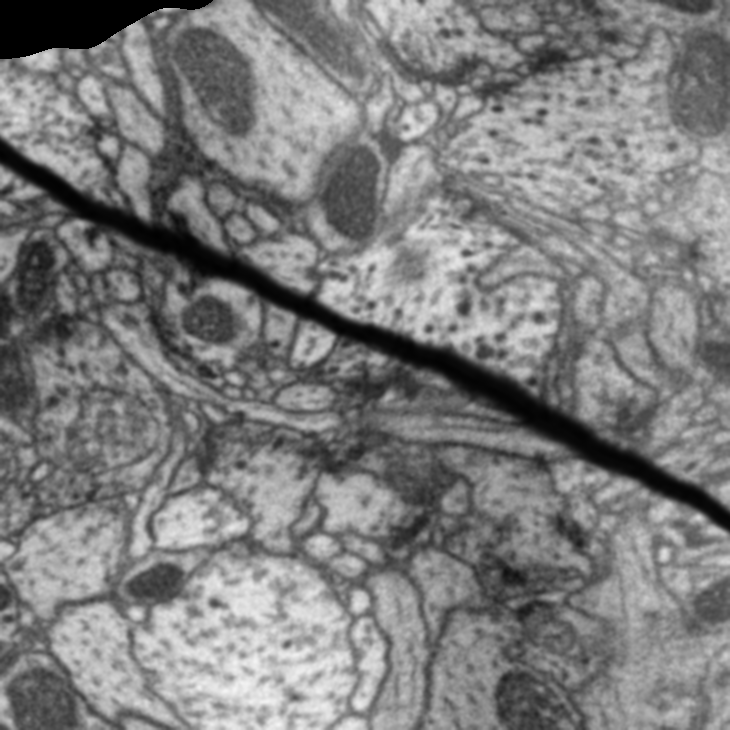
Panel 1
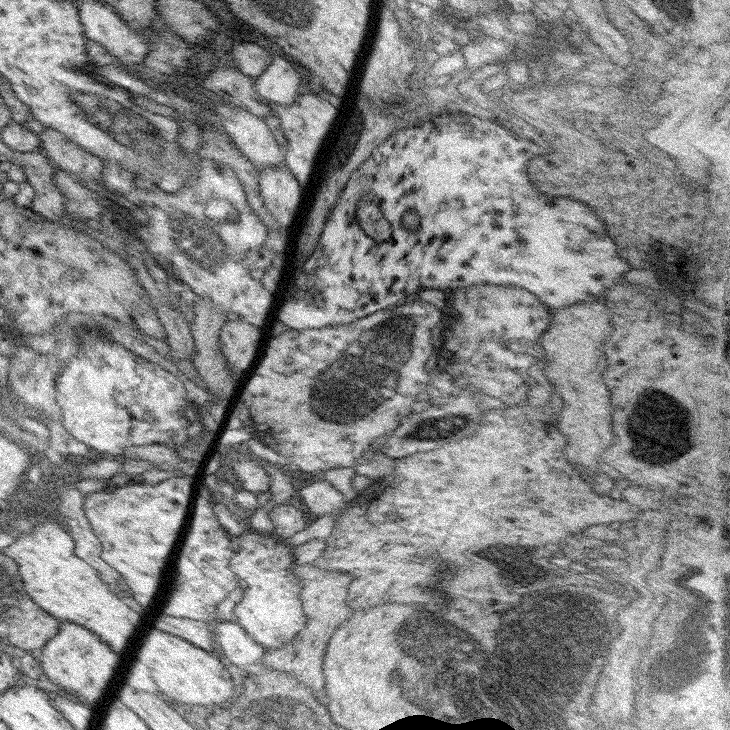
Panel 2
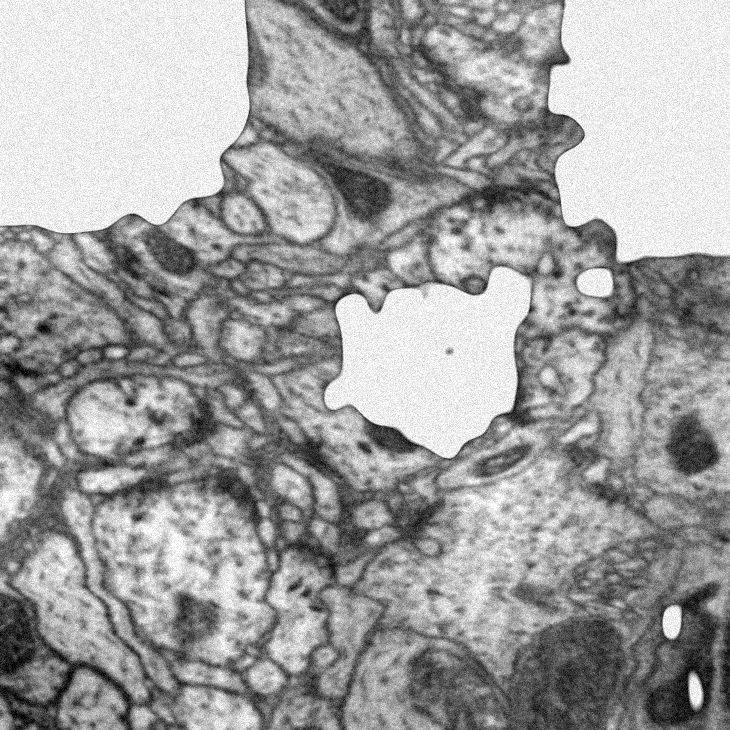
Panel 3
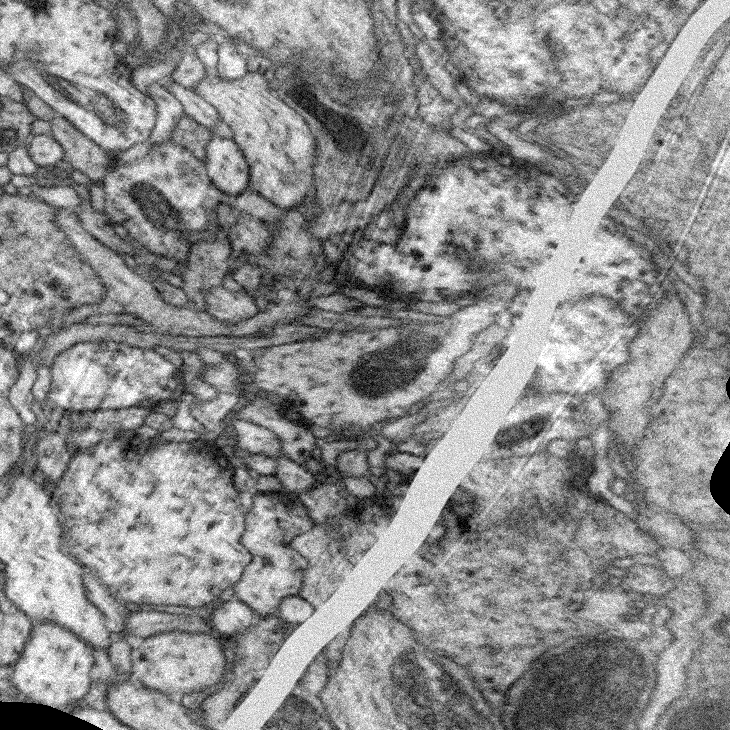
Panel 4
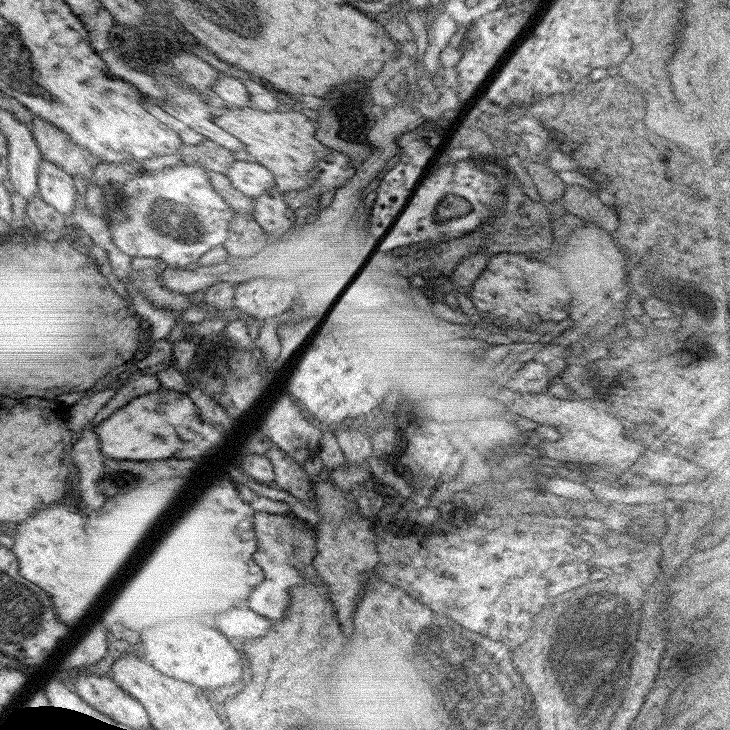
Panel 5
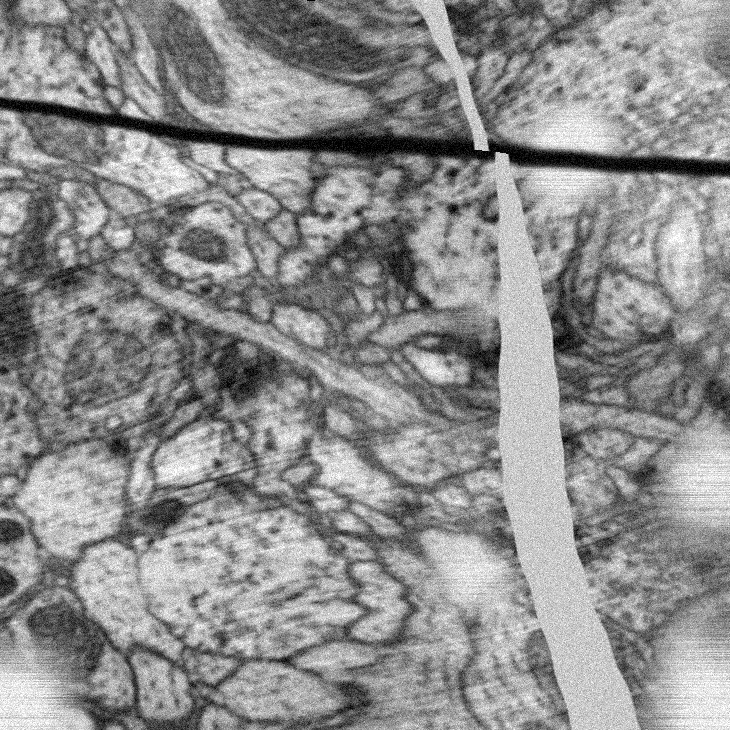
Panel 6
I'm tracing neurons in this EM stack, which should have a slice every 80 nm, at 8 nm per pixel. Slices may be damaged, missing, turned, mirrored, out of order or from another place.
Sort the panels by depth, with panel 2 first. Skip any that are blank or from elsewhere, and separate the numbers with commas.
2, 3, 4, 5, 6, 1

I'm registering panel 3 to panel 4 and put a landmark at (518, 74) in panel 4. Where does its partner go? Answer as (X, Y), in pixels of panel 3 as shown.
(525, 102)

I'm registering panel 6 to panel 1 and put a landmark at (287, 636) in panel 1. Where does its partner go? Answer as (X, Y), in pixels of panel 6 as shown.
(269, 558)

